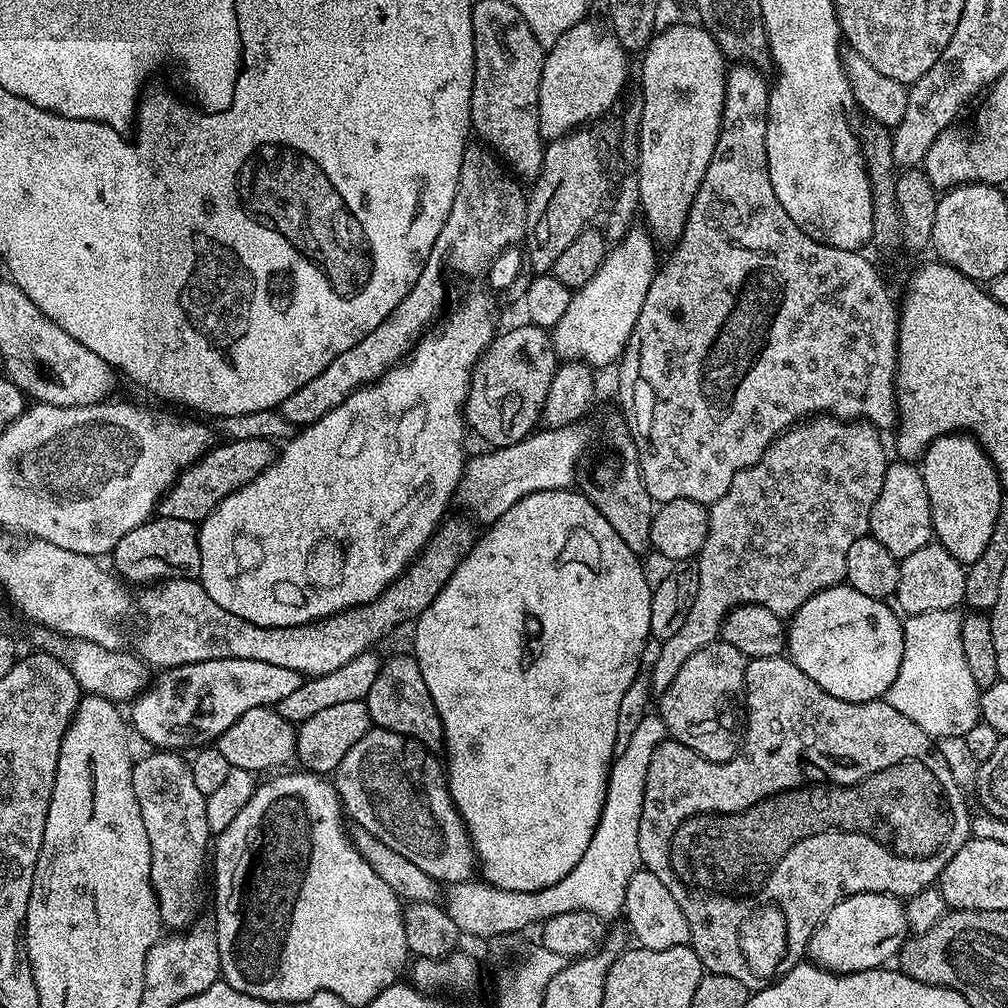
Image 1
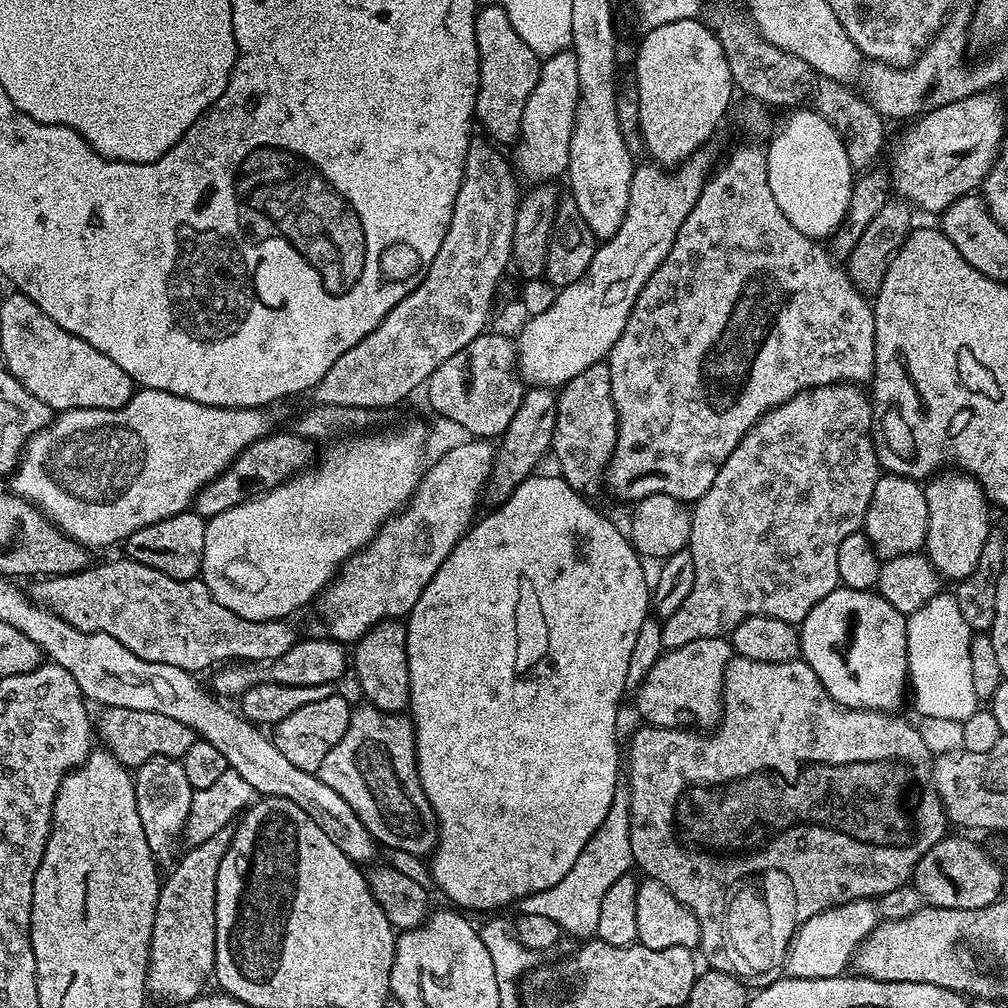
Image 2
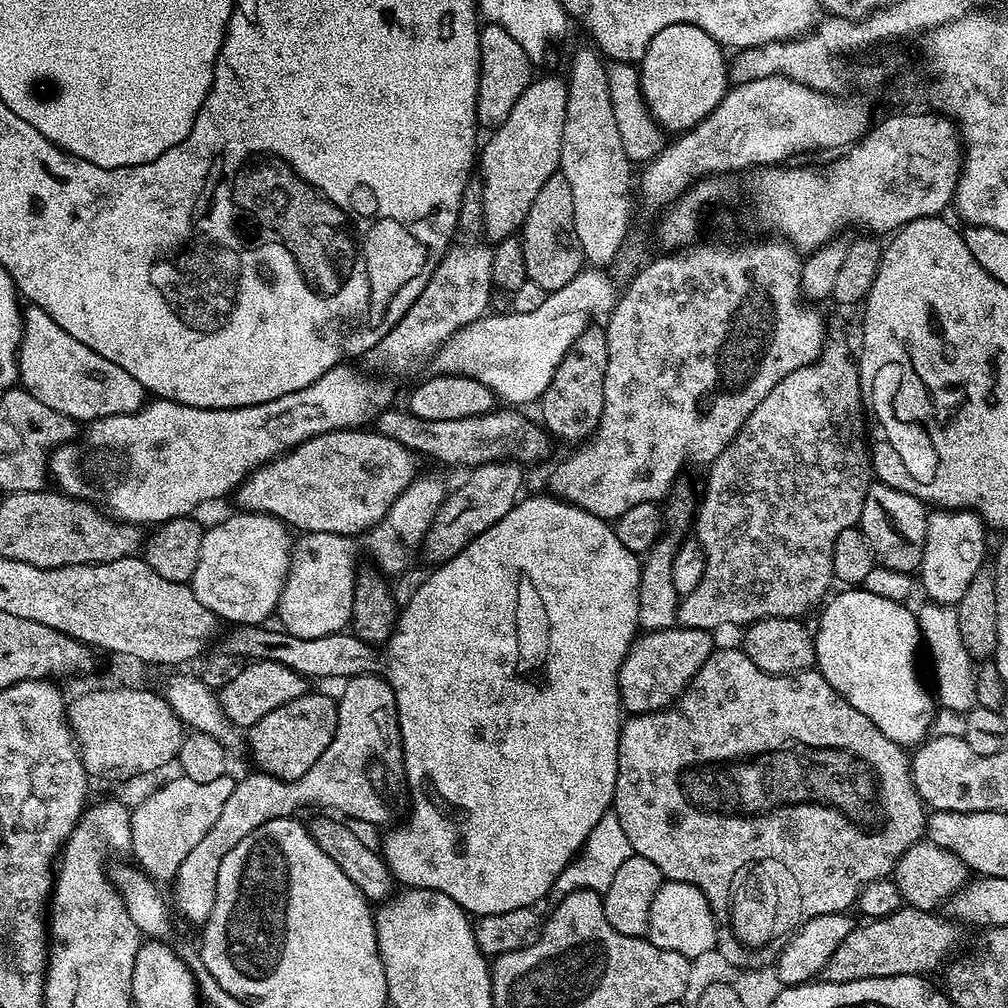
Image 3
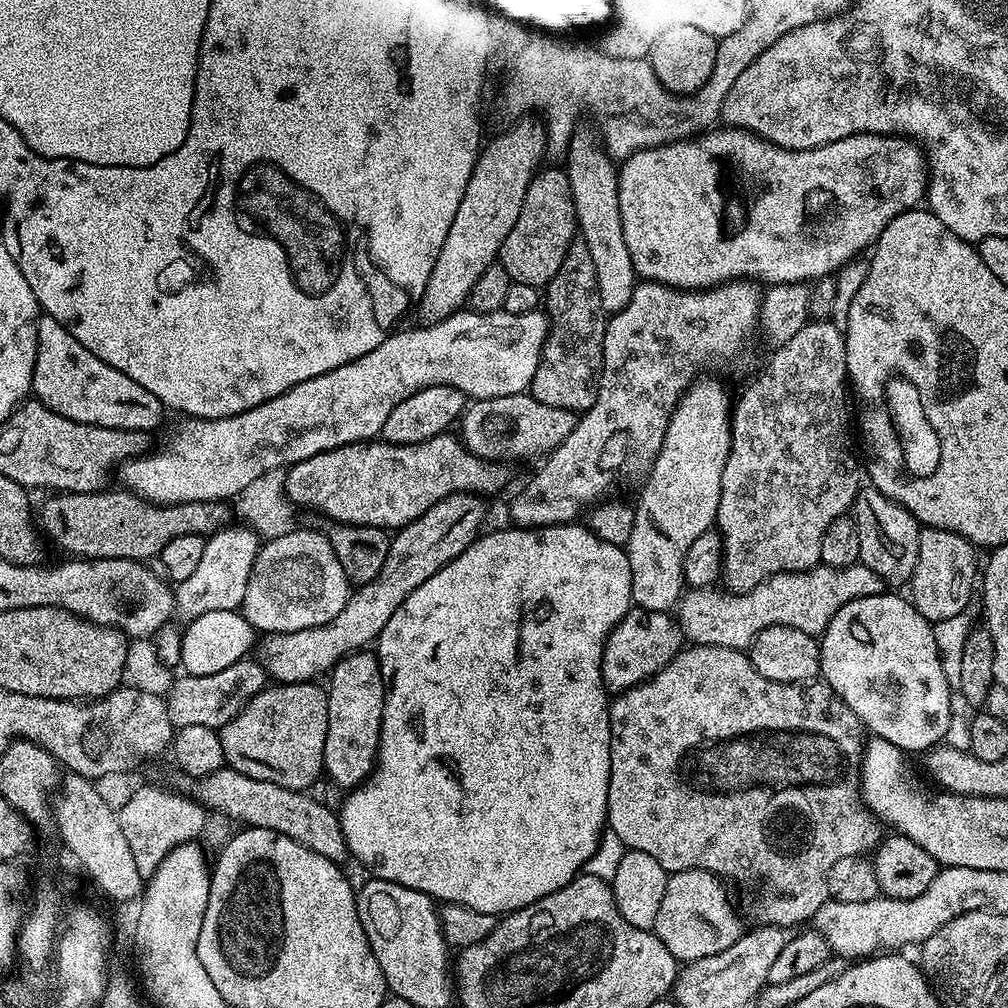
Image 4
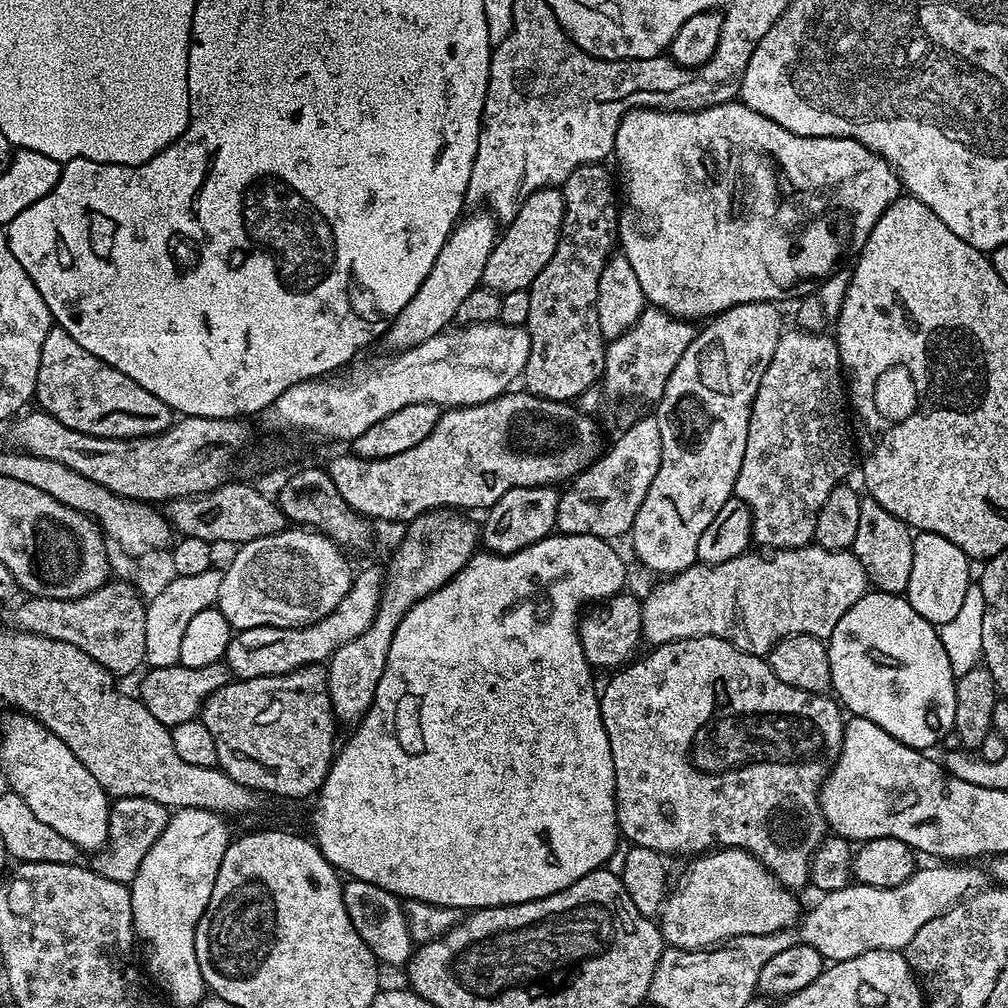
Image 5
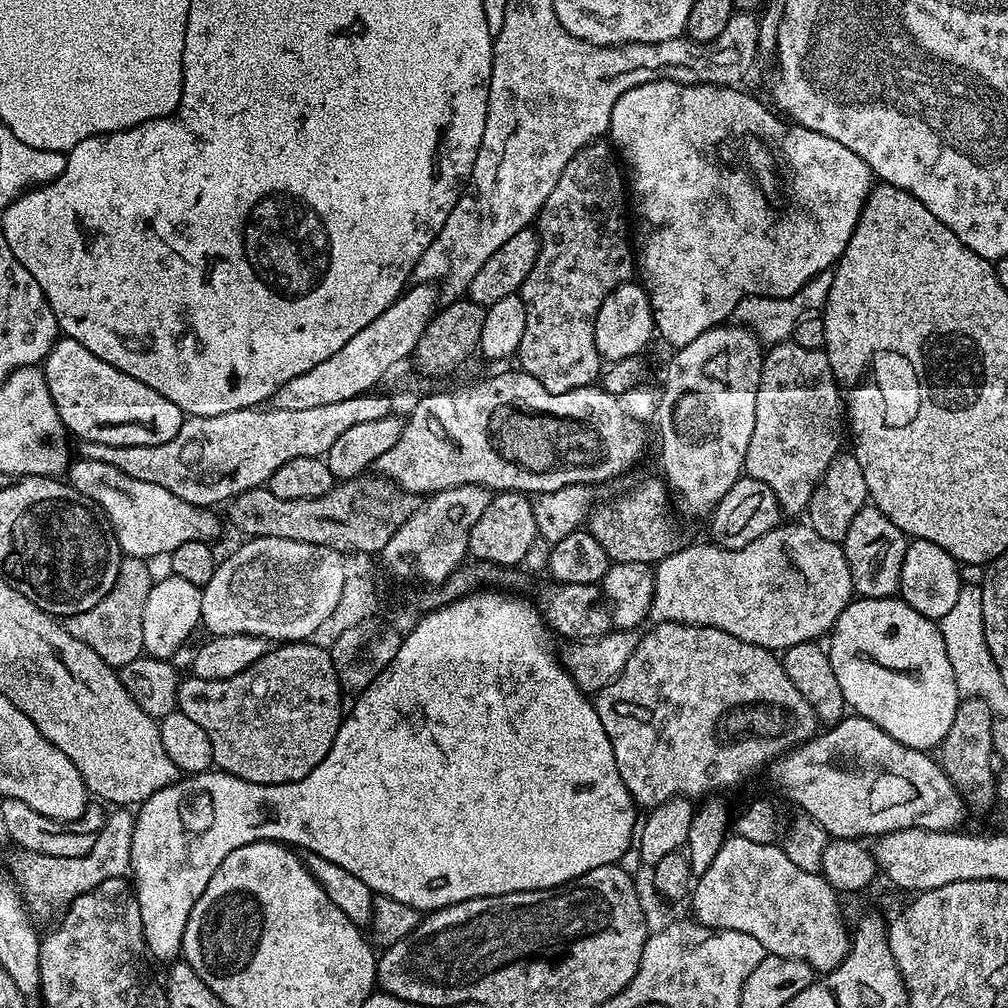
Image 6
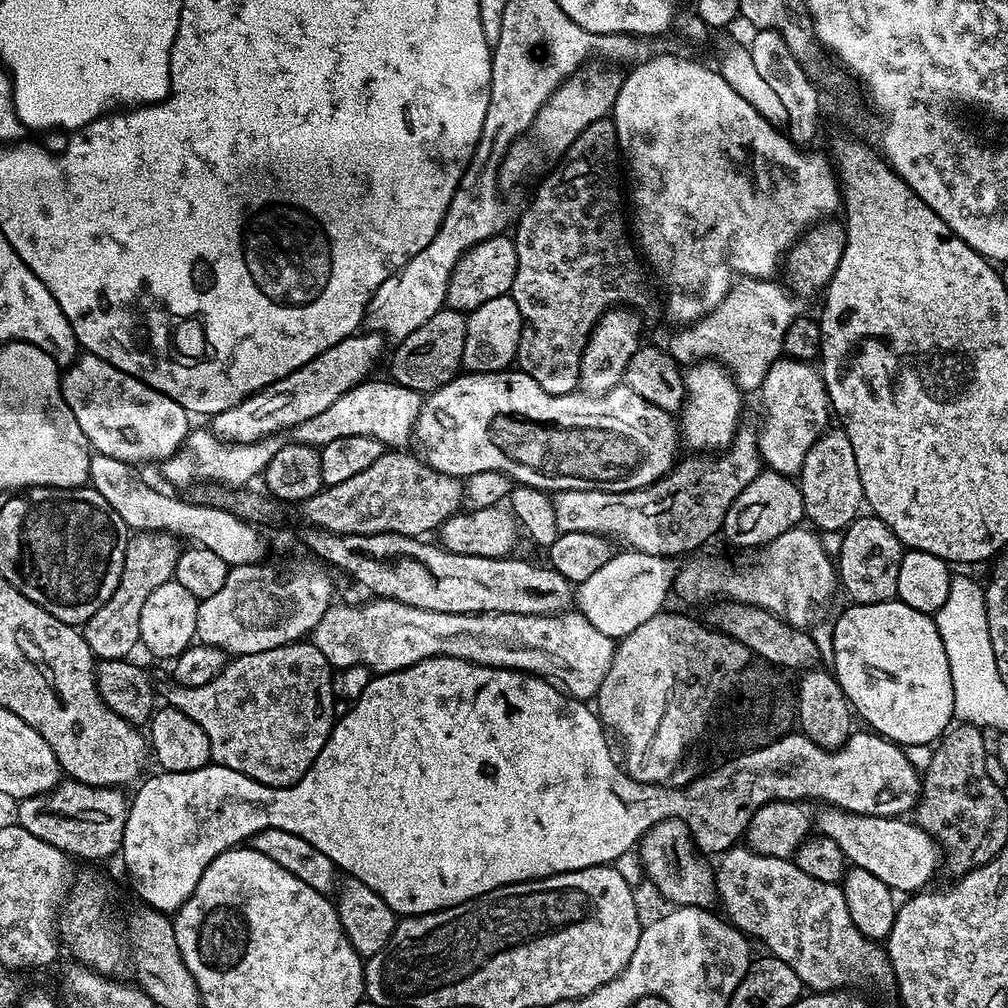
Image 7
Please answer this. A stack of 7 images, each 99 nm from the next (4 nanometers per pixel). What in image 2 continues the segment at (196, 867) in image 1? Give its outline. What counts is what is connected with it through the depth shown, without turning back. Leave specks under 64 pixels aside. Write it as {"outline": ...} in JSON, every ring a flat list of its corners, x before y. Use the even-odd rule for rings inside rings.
{"outline":[[155,756,145,762,141,768,135,769,134,779,138,818,142,818,142,830,146,830,146,842,150,842,150,850,157,861,164,862,168,859,171,861,177,855,176,839,179,836,181,839,188,823,194,791,186,778,184,765,179,759,171,756]]}

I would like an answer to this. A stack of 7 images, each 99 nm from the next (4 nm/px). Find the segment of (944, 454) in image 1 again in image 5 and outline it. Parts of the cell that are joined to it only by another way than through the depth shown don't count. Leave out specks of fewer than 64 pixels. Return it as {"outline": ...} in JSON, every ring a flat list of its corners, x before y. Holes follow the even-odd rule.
{"outline":[[916,532,912,538,914,546,914,563,910,565,910,582,906,598,926,622,937,626,950,622,950,618,958,615,966,590,973,587,974,572,970,558,950,538,942,538,942,534,933,532]]}

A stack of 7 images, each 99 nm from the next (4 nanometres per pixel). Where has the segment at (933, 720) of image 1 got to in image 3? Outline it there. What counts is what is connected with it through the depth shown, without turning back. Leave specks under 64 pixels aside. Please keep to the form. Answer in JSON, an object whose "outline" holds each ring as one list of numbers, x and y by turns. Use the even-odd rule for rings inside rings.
{"outline":[[924,602,916,612,916,621,920,624,923,647,926,652,928,648,929,654,932,655,932,668,936,671,934,692,938,697,939,707,955,712,967,712,970,698,976,694,974,661,966,646,962,646,962,630,958,630,958,614,955,607,950,604]]}

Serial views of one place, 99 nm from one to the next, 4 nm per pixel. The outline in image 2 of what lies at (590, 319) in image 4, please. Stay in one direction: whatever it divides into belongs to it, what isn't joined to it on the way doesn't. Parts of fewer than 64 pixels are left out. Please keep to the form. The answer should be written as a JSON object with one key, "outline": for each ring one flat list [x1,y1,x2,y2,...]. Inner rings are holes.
{"outline":[[601,362,582,370,559,389,556,397,556,433,552,439,551,455,560,459,559,471,564,481,585,498,599,490,605,479,608,463,618,442,614,394,610,390,607,363]]}

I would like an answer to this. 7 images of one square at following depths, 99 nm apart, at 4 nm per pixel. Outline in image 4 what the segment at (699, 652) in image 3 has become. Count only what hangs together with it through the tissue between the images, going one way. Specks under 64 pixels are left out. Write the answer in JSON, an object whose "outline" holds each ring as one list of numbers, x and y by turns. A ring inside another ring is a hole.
{"outline":[[635,606,618,622,604,645,602,674,604,686,613,693,625,692,646,680,651,680,658,670,662,670,685,647,686,639,680,631,679,623,667,612,651,612]]}

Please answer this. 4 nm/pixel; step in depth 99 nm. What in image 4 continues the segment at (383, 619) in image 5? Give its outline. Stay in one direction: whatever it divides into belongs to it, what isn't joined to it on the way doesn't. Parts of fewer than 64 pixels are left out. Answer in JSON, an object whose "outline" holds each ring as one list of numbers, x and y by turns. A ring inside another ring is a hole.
{"outline":[[372,650,351,652,333,665,327,677,328,725,326,726,326,750,324,751,323,775,329,776,338,787,351,790,367,781,376,766,376,753,384,731,384,693,386,677,380,669,377,653]]}

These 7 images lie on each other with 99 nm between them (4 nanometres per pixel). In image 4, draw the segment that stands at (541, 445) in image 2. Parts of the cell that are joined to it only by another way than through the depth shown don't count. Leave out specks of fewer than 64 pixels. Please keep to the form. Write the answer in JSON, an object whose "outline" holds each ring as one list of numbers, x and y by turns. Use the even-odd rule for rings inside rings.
{"outline":[[456,492,439,500,434,506,428,508,426,513,420,515,414,522,404,525,399,529,389,541,386,563,382,566,382,572,378,579,371,580,370,583,359,585,348,597,347,604,342,608,336,619,329,623,324,623,320,627,311,627,307,630,294,632,269,633,263,637,264,642,259,643,258,650,261,650,261,659,266,663,266,670,269,677,277,683,302,684,309,683,318,674,329,673,342,657,351,652,361,651,369,647,379,637,380,632,385,628,386,622,394,614,398,606,405,601,405,598,413,593,418,586,426,582,442,568,462,554,475,541,486,518,486,504,481,495,477,493]]}

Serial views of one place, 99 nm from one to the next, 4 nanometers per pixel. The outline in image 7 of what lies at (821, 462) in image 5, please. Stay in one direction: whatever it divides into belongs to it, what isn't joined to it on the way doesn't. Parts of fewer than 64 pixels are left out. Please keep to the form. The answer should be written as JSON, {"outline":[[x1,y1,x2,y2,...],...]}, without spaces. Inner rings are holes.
{"outline":[[779,358,766,371,758,397,764,411,756,433,761,461,778,474,799,477,802,462,806,462,806,454,810,454,810,446,814,446,830,427,828,391,819,367,807,360]]}

